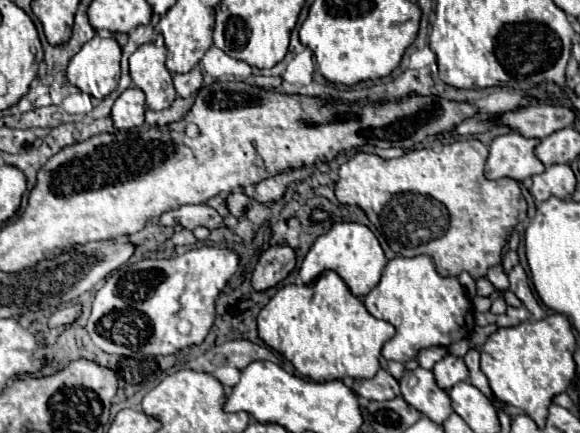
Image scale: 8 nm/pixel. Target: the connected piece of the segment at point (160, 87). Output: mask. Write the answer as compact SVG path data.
M142 44L130 56L130 76L146 94L146 106L150 110L168 108L176 98L172 74L166 68L166 52L162 44Z

